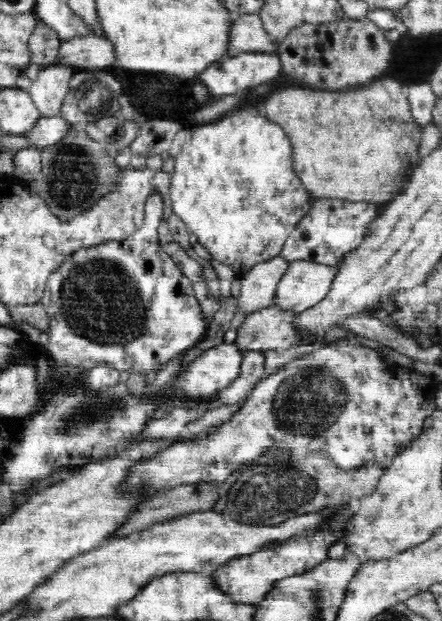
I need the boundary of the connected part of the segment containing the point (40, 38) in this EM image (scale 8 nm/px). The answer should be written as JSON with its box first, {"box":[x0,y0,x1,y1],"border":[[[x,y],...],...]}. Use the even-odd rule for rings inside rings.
{"box":[27,21,61,67],"border":[[[37,21],[27,45],[31,63],[42,67],[56,64],[60,44],[61,41],[54,30]]]}

